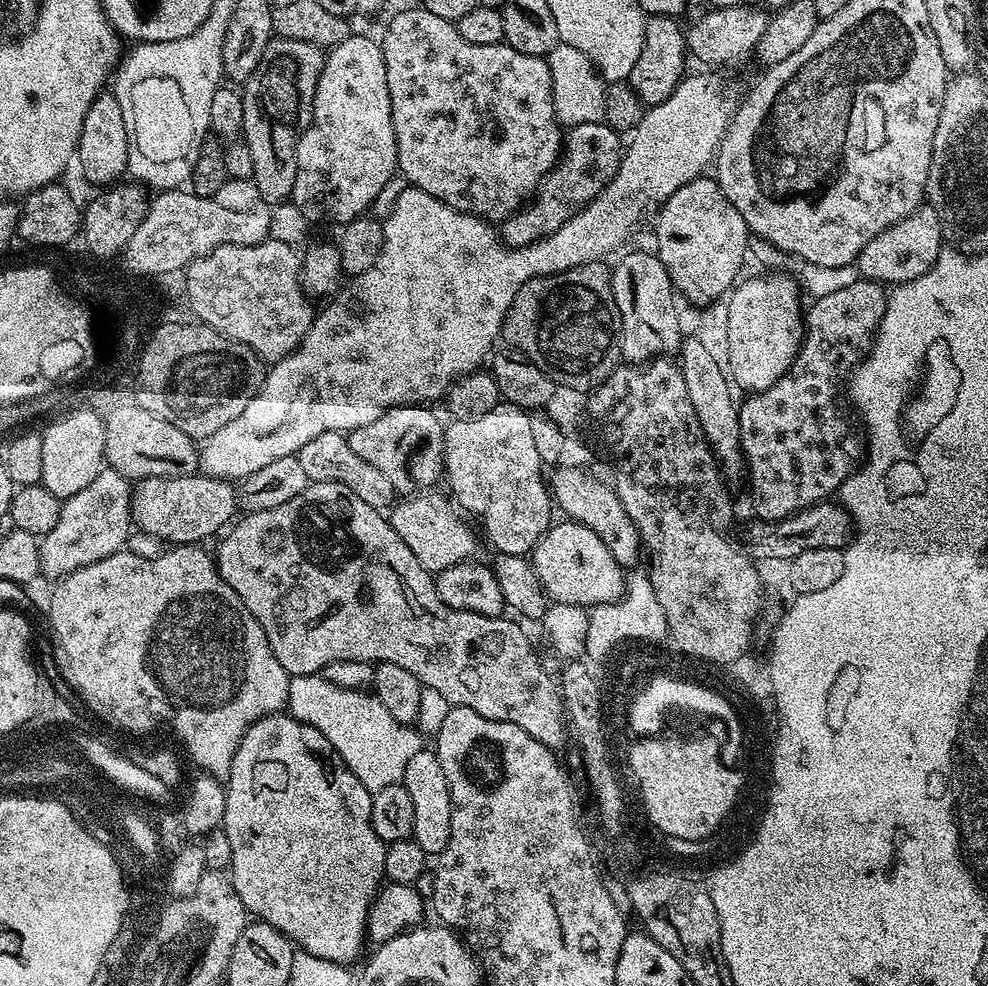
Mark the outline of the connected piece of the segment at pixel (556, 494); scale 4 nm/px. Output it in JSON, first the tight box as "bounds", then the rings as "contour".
{"bounds":[550,468,642,566],"contour":[[[557,468],[550,476],[550,493],[555,507],[564,511],[563,515],[577,524],[586,526],[606,542],[610,554],[622,566],[629,566],[636,559],[641,559],[642,545],[638,530],[622,510],[622,502],[618,498],[615,487],[602,484],[596,477],[591,476],[584,468]]]}

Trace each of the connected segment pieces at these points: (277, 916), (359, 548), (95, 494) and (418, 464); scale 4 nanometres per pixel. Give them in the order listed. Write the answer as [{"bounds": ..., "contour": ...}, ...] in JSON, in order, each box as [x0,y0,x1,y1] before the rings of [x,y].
[{"bounds":[223,718,384,962],"contour":[[[265,718],[254,722],[250,730],[242,738],[238,750],[234,754],[232,769],[226,781],[226,810],[224,811],[223,829],[226,838],[230,838],[230,854],[232,862],[230,875],[234,890],[242,898],[245,909],[252,912],[253,917],[259,918],[263,923],[274,926],[283,932],[299,951],[309,952],[318,958],[326,958],[337,962],[353,962],[360,956],[360,936],[368,930],[368,905],[370,898],[378,891],[378,882],[384,880],[384,841],[377,840],[374,826],[368,823],[368,805],[370,791],[360,784],[358,778],[345,767],[343,760],[337,757],[334,746],[328,744],[326,737],[314,728],[306,726],[302,721],[293,718]]]},{"bounds":[215,480,566,750],"contour":[[[331,480],[309,483],[307,488],[288,502],[274,506],[273,509],[249,511],[246,516],[248,517],[245,520],[237,519],[227,529],[228,537],[221,542],[220,549],[215,549],[216,568],[225,582],[238,594],[238,598],[242,598],[246,610],[254,614],[254,618],[262,626],[270,642],[270,650],[274,650],[274,658],[282,662],[282,670],[286,670],[289,677],[323,673],[328,664],[338,663],[339,660],[394,662],[402,666],[402,670],[410,670],[410,674],[418,678],[421,686],[437,691],[442,698],[448,700],[449,705],[469,708],[482,714],[482,718],[494,718],[498,722],[510,722],[514,726],[522,726],[522,730],[526,730],[526,734],[530,734],[538,742],[553,750],[559,749],[559,744],[564,740],[564,728],[566,732],[564,702],[560,699],[557,681],[553,677],[552,680],[548,677],[548,672],[544,669],[535,646],[528,641],[527,634],[512,620],[504,620],[505,618],[500,616],[483,616],[481,612],[468,612],[465,608],[454,610],[446,607],[436,589],[433,573],[427,572],[422,562],[414,558],[410,546],[406,546],[402,538],[398,538],[398,530],[394,530],[391,519],[381,509],[362,502],[362,498],[358,498],[358,494],[350,490],[350,486],[342,486],[342,482]]]},{"bounds":[39,466,133,578],"contour":[[[105,466],[90,482],[60,506],[58,526],[39,541],[40,567],[43,575],[63,578],[82,566],[90,566],[102,558],[110,558],[125,547],[132,523],[133,485],[127,476]]]},{"bounds":[347,404,445,490],"contour":[[[404,404],[400,408],[391,408],[382,414],[382,418],[374,418],[374,422],[366,426],[358,426],[352,432],[347,433],[348,445],[362,462],[370,462],[390,478],[393,485],[400,486],[408,480],[408,476],[417,484],[417,489],[428,490],[433,487],[436,479],[444,476],[444,429],[445,425],[431,412],[431,407]]]}]

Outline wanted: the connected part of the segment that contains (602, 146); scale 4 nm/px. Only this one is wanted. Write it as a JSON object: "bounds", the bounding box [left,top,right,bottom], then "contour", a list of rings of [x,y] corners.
{"bounds":[501,122,620,247],"contour":[[[603,122],[573,125],[567,131],[559,163],[545,176],[529,205],[501,221],[502,241],[509,247],[532,244],[558,230],[573,214],[587,207],[589,201],[609,184],[620,166],[620,140],[619,133]]]}

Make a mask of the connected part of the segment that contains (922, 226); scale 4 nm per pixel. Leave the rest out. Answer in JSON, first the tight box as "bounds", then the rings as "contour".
{"bounds":[854,206,945,286],"contour":[[[921,206],[882,230],[882,234],[870,238],[870,242],[862,246],[854,265],[865,280],[879,280],[885,286],[899,286],[930,270],[945,244],[938,214],[931,206]]]}

